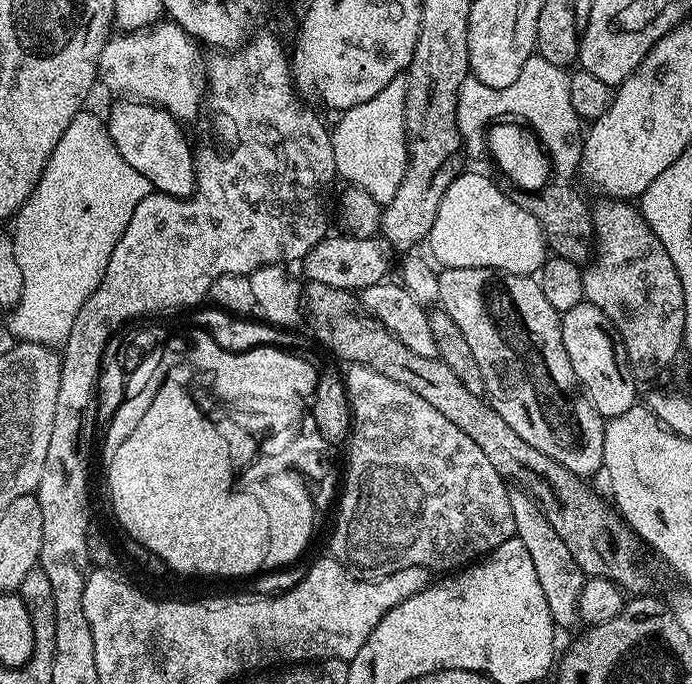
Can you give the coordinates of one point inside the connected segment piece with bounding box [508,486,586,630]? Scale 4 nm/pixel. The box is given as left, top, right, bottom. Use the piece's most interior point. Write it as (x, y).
(562, 580)

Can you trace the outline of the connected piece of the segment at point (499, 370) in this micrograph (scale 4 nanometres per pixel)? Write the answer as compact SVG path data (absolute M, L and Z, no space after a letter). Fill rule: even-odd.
M444 268L438 275L438 294L439 307L450 314L458 330L462 330L482 369L487 399L492 408L502 414L506 426L510 426L522 442L530 442L530 446L542 450L542 454L554 458L554 462L566 466L575 476L592 478L596 471L599 473L604 466L606 420L577 381L566 346L562 346L561 313L546 302L539 279L535 275L519 276L493 268Z

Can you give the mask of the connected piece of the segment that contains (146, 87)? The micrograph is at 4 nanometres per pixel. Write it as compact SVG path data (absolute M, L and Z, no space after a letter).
M161 22L142 32L125 32L109 39L100 55L98 80L120 98L140 100L165 108L176 120L187 122L201 115L206 100L206 64L200 61L197 41L176 24Z

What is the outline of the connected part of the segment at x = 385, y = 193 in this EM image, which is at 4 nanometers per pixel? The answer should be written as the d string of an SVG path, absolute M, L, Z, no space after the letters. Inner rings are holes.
M404 76L394 78L394 82L374 94L370 102L347 109L336 129L333 127L330 132L337 173L368 191L381 206L394 198L408 166L409 132L404 125L407 89Z

